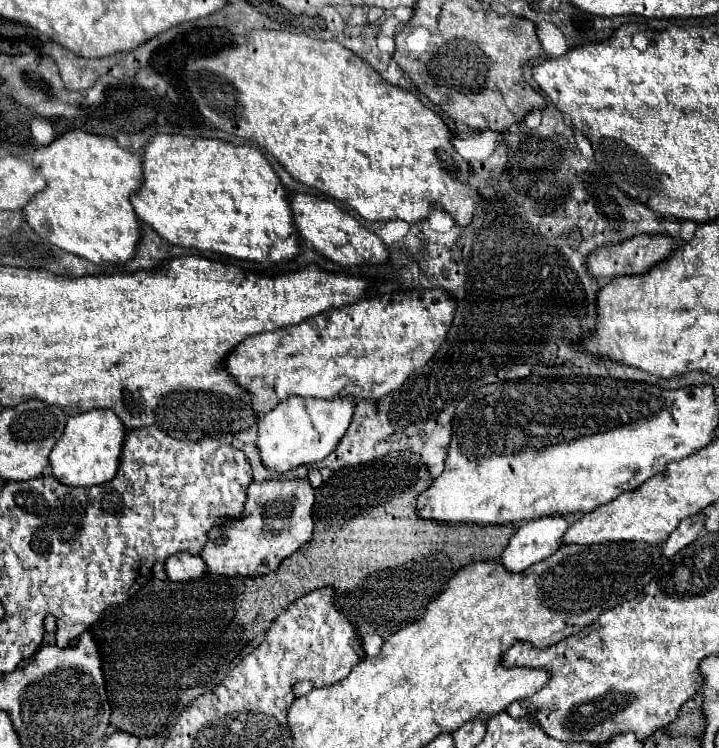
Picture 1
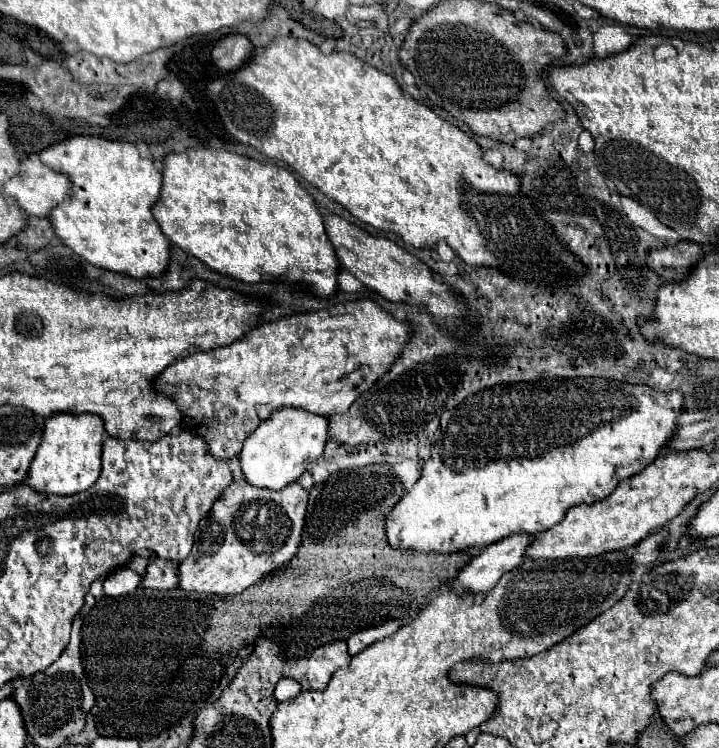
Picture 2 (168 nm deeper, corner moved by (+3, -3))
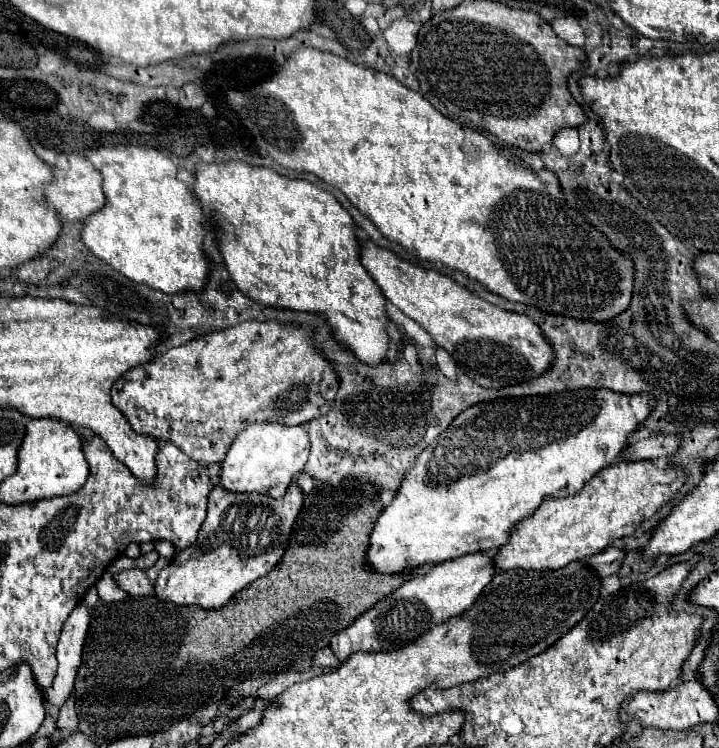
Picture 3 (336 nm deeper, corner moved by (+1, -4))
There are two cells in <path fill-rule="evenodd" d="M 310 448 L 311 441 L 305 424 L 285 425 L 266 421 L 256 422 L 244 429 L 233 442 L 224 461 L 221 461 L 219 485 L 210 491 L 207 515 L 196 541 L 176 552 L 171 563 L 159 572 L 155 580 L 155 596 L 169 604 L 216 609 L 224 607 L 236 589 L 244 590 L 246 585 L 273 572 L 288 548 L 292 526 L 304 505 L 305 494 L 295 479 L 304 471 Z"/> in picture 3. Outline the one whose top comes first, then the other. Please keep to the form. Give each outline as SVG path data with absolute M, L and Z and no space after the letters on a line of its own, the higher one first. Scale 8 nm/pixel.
M256 422L236 438L221 461L219 486L234 493L262 493L279 498L285 495L290 483L303 473L311 441L306 425L285 425L281 422Z
M290 483L285 495L279 498L262 493L234 493L216 485L208 496L207 515L200 526L195 542L176 552L171 563L166 565L155 580L155 596L161 601L179 606L198 605L204 609L224 607L236 589L244 590L256 579L268 576L278 566L290 543L292 526L304 505L305 494L297 483Z

